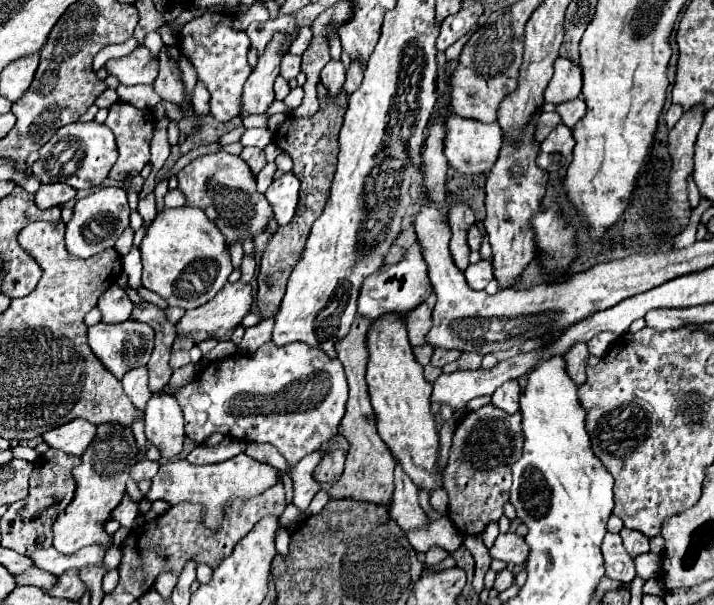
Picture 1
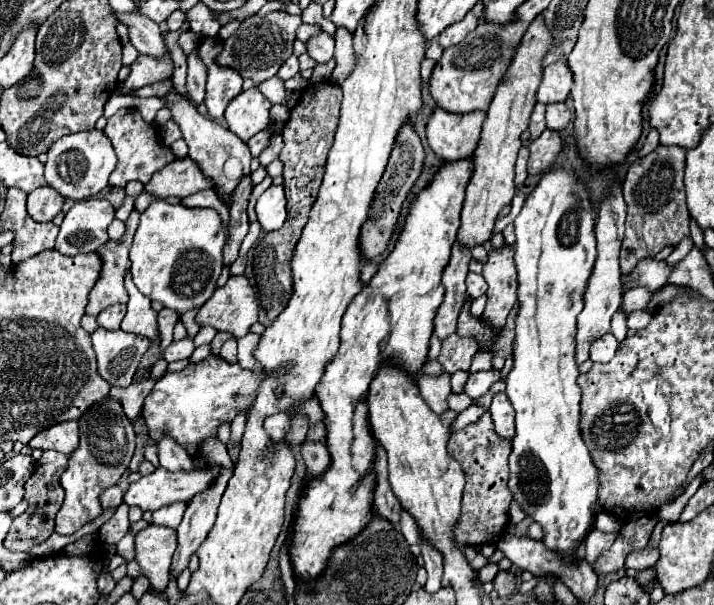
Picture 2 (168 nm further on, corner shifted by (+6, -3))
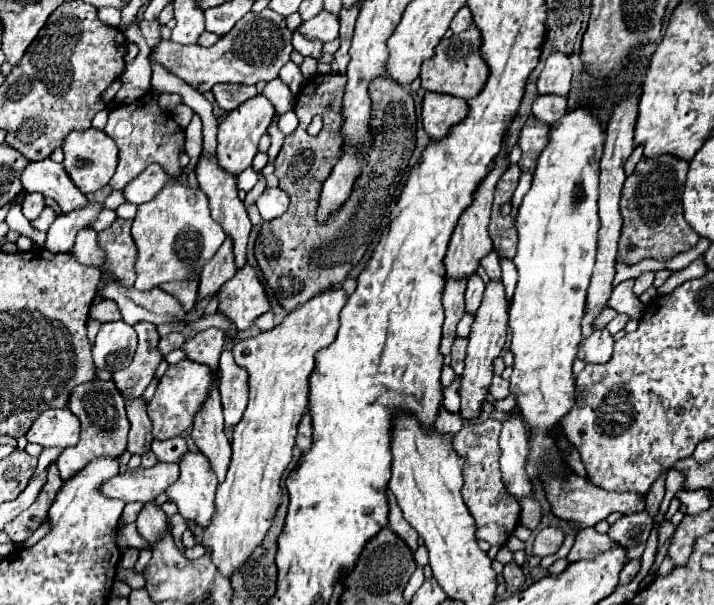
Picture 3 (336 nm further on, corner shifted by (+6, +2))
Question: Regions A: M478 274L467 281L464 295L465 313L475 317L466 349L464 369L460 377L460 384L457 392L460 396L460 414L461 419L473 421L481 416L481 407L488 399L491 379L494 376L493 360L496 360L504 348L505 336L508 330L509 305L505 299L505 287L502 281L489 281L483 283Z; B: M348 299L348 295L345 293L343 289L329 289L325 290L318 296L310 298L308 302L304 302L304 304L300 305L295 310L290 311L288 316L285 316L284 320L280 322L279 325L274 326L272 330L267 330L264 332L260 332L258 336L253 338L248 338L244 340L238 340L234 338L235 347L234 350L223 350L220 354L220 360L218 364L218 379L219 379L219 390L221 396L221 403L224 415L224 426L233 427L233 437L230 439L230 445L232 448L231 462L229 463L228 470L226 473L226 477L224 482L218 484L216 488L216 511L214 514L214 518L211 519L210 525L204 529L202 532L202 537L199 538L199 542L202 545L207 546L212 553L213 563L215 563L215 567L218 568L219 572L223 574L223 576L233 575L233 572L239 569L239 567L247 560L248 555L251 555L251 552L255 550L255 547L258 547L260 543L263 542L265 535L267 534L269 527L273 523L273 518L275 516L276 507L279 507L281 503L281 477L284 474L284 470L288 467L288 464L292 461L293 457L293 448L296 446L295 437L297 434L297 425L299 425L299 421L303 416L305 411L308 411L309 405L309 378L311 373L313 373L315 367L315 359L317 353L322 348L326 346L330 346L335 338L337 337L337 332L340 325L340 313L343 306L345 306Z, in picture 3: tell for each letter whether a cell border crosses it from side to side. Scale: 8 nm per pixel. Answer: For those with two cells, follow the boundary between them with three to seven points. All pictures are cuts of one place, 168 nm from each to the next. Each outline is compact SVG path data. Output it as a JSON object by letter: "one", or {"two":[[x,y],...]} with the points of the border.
{"A":{"two":[[486,284],[481,300],[474,315]]},"B":{"two":[[233,351],[234,361],[247,372],[248,385],[248,401],[240,419],[233,427]]}}

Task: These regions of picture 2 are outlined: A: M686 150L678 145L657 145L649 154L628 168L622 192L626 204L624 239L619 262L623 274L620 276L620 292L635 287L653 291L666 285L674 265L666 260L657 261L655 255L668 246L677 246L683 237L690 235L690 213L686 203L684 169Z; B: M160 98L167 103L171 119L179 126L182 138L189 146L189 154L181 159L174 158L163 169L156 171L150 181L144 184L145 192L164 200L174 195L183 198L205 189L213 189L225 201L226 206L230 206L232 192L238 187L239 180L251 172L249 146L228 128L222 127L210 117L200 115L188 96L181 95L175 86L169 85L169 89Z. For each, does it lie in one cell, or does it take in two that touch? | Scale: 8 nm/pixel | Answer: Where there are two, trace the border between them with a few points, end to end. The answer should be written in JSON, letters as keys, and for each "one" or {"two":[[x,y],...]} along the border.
{"A":{"two":[[653,257],[644,256],[629,271],[623,273]]},"B":{"two":[[188,157],[213,181],[217,190]]}}

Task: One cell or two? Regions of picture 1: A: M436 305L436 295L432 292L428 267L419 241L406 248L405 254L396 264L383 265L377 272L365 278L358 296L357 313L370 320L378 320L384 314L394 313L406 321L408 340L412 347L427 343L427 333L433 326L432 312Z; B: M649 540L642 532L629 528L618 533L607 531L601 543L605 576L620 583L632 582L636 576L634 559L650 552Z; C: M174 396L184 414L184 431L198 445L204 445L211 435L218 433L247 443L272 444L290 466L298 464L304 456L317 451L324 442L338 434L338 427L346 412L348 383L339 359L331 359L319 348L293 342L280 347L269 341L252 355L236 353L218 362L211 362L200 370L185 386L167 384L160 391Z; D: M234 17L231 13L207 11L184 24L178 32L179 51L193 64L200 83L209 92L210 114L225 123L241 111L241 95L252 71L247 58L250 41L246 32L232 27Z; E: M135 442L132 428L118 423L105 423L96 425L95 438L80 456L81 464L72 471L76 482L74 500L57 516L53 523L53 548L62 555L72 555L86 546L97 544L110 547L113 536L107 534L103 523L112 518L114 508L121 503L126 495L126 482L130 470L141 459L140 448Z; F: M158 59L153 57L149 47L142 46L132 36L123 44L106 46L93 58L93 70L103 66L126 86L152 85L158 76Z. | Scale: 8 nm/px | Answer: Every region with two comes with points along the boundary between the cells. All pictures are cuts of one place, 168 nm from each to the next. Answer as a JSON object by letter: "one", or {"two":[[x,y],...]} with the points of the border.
{"A":{"two":[[432,292],[417,305],[405,319]]},"B":{"two":[[618,533],[624,550],[633,559]]},"C":"one","D":"one","E":"one","F":{"two":[[141,45],[126,55],[111,58],[104,66]]}}

